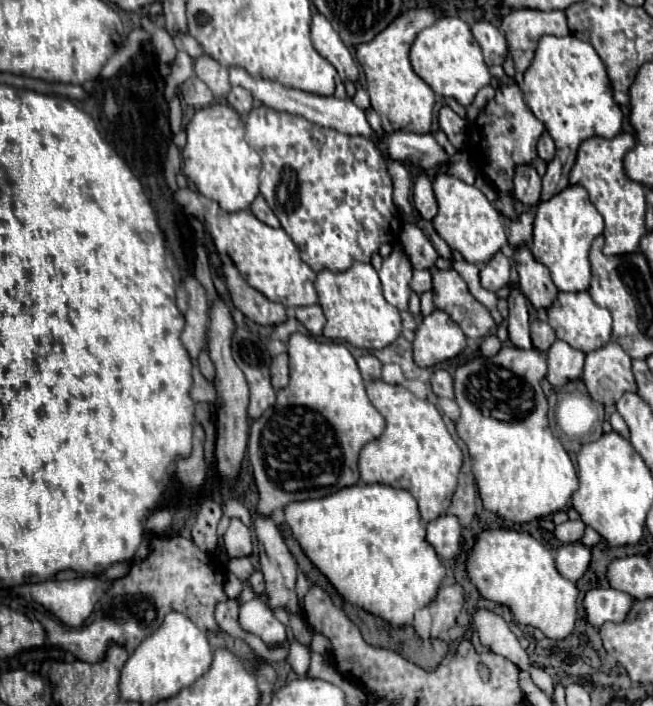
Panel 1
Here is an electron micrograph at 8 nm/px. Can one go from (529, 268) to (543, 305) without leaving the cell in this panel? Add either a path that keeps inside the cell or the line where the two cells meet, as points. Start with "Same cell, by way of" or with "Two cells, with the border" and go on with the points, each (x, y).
Same cell, by way of (543, 296)

